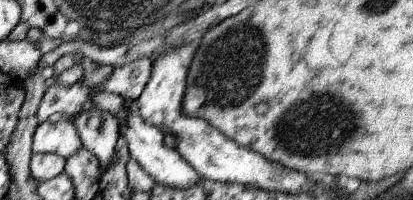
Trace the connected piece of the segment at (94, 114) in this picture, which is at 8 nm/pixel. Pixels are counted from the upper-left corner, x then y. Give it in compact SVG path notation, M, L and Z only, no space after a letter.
M98 108L84 111L74 119L74 123L79 131L83 149L97 158L102 175L102 172L106 172L113 165L117 140L121 135L114 111L111 108L104 111Z

